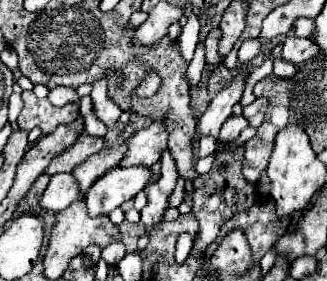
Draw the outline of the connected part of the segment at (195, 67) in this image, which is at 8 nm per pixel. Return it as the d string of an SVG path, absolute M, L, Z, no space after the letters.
M198 45L196 53L194 53L194 59L190 61L190 67L188 67L188 79L190 79L190 87L198 87L200 85L200 77L202 77L202 71L204 71L204 47Z

